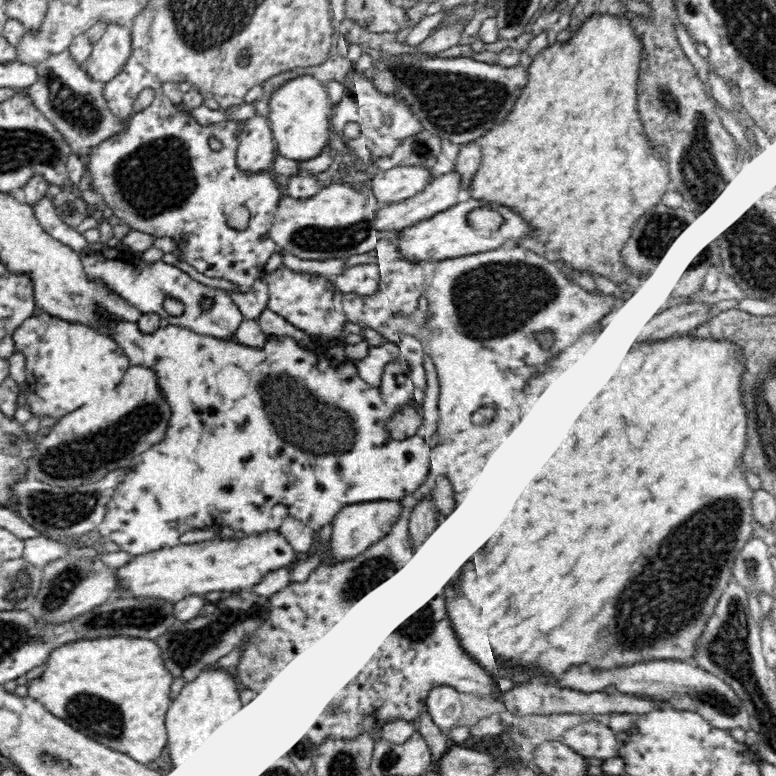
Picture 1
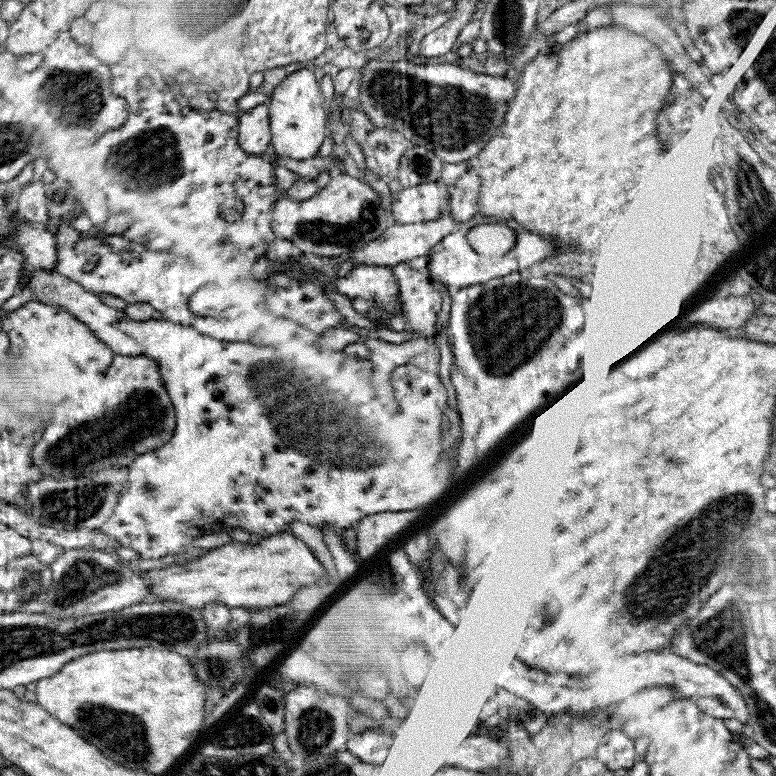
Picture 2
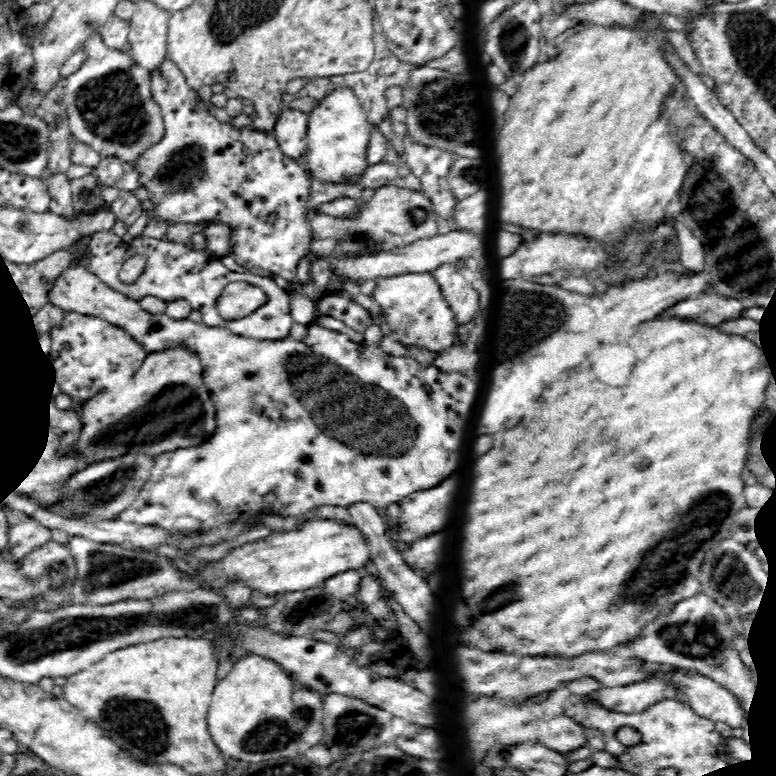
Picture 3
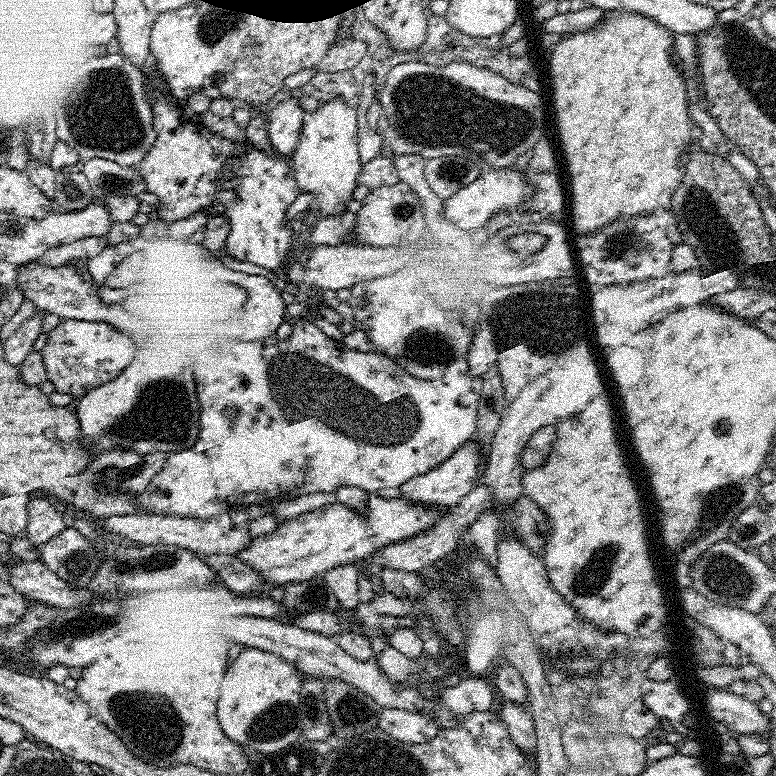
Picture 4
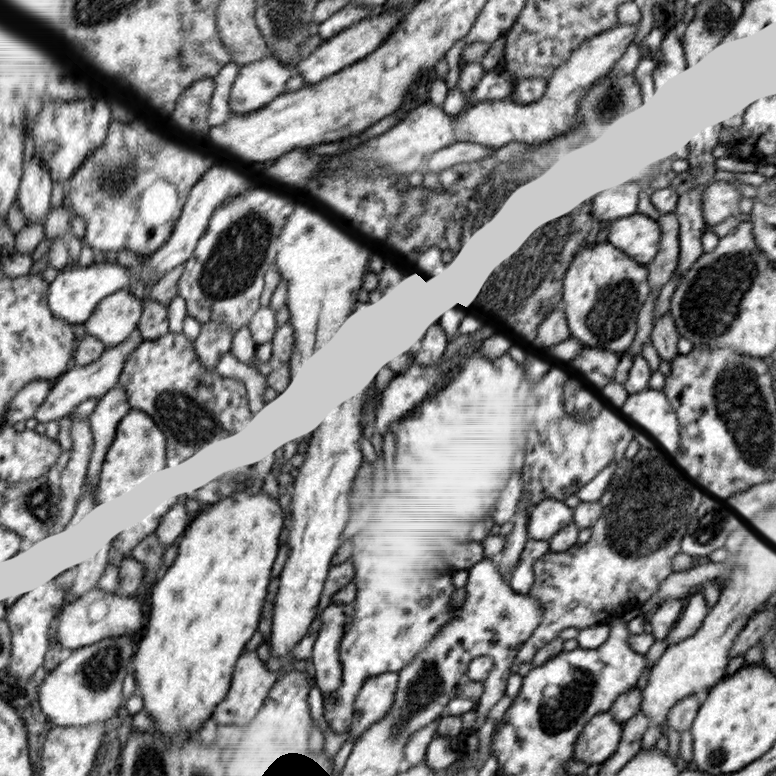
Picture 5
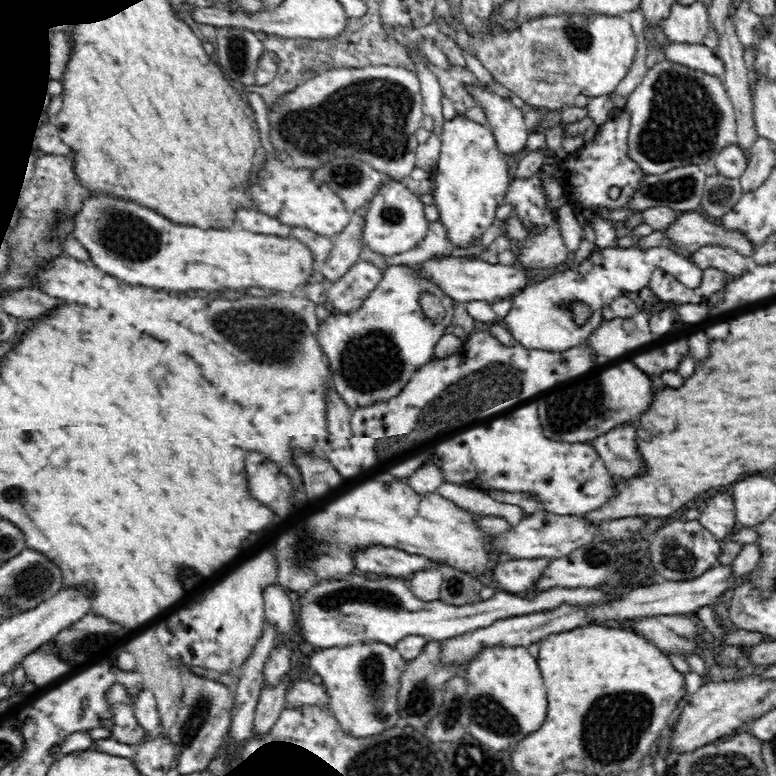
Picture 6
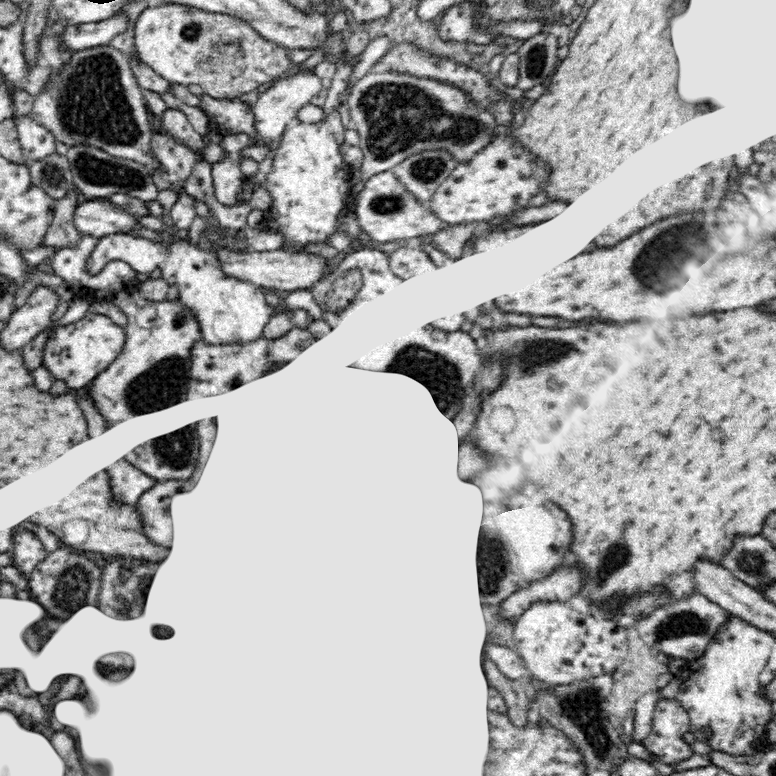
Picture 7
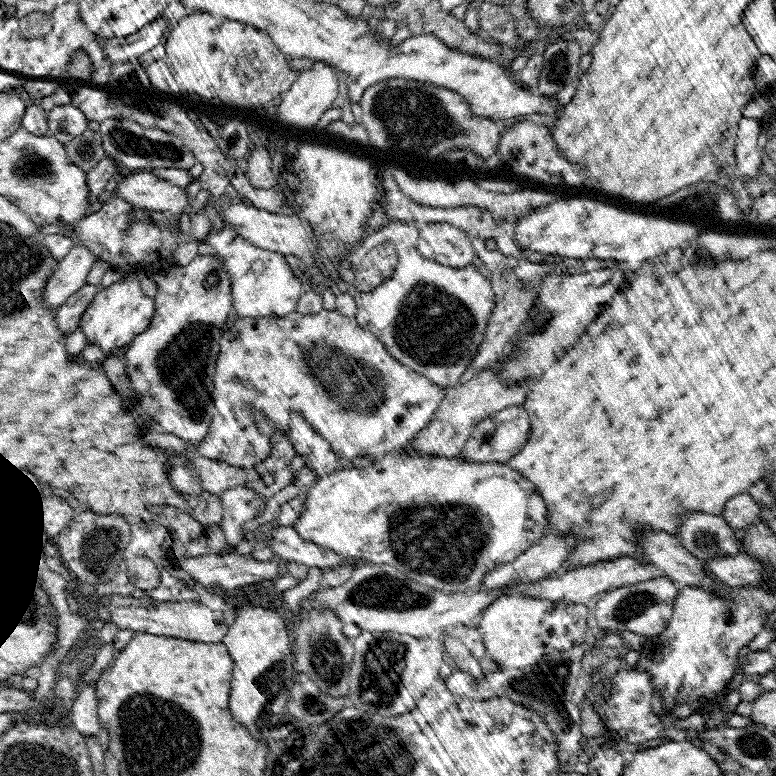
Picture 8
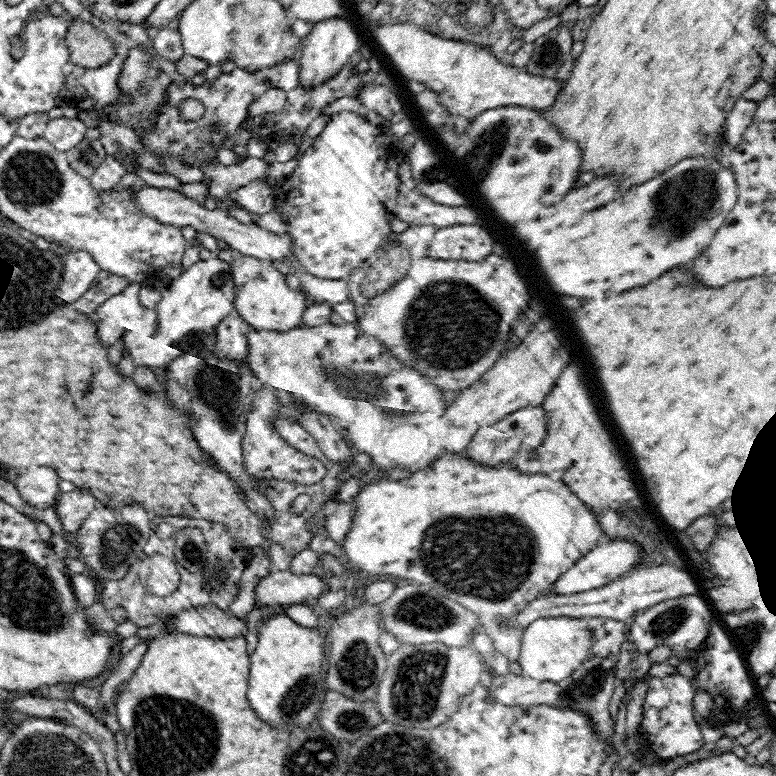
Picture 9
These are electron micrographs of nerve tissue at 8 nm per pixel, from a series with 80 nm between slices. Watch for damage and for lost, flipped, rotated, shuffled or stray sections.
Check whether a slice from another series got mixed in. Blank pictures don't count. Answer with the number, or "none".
5

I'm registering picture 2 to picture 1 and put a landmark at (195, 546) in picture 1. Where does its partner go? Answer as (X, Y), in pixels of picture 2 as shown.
(205, 554)

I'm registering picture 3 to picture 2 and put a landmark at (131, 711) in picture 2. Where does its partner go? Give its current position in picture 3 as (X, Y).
(147, 701)

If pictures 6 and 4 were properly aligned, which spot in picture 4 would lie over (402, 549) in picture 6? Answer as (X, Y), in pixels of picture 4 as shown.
(374, 552)

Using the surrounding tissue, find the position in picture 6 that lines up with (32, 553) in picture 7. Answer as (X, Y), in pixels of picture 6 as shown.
(708, 514)

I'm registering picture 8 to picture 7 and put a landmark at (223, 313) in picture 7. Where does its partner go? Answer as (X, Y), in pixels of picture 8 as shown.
(248, 285)

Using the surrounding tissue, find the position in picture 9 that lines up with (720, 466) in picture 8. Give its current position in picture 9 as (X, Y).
(691, 487)

